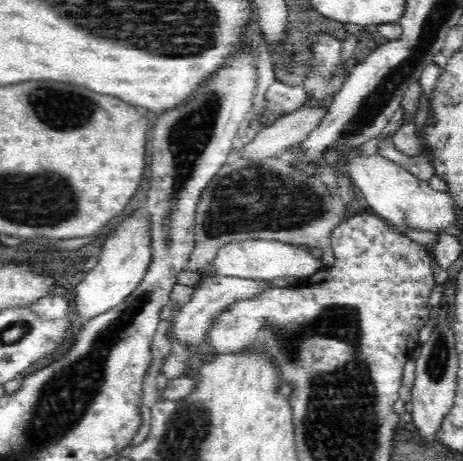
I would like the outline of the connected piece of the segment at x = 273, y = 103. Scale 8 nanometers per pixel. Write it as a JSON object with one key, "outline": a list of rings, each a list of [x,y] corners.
{"outline":[[[277,80],[268,87],[265,95],[268,112],[276,112],[281,116],[305,107],[308,97],[306,89],[297,85],[285,85]]]}

